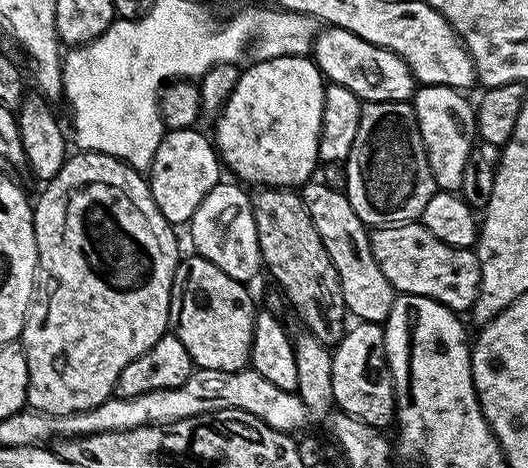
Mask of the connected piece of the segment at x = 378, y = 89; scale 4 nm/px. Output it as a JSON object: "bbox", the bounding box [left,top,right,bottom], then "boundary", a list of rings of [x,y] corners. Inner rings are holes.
{"bbox":[313,28,417,102],"boundary":[[[324,28],[315,37],[313,60],[330,84],[353,91],[360,102],[411,101],[414,98],[417,82],[410,67],[393,51],[369,43],[353,35],[353,31]]]}

